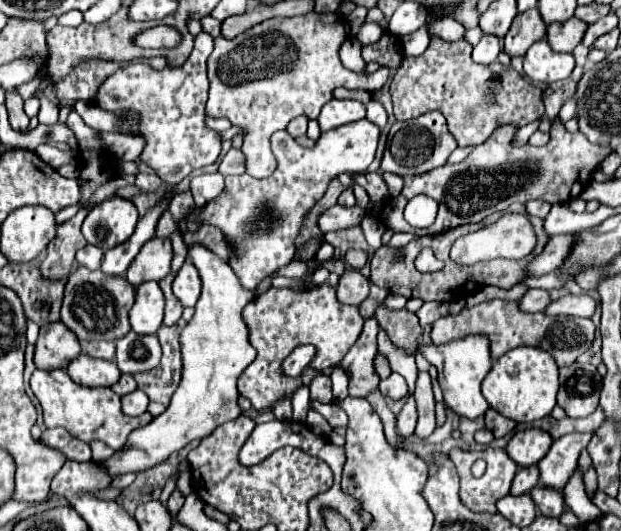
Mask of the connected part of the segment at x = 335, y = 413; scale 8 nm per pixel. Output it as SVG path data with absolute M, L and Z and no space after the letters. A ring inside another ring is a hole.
M311 402L311 406L313 406L317 412L321 412L321 414L325 416L325 420L327 420L333 428L339 428L339 426L345 426L345 424L347 424L347 416L345 416L345 412L343 412L337 404L325 404L325 406L321 406L319 402Z

